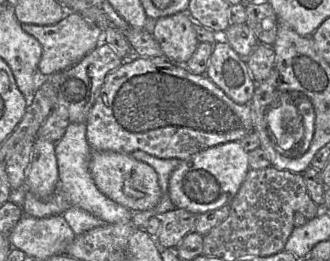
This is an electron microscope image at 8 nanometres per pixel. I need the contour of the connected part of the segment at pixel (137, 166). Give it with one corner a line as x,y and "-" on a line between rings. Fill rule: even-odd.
93,151
89,170
96,187
104,195
133,213
154,209
161,200
157,172
147,163
136,160
131,154

